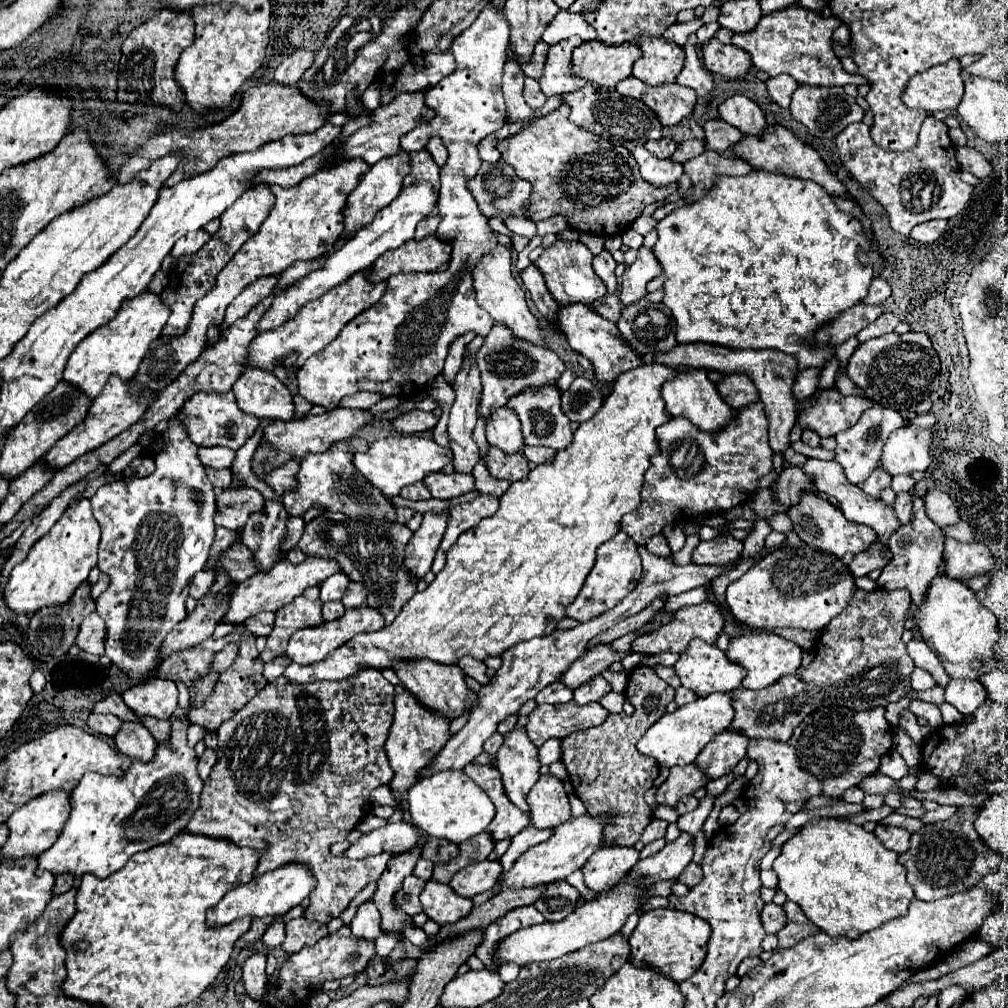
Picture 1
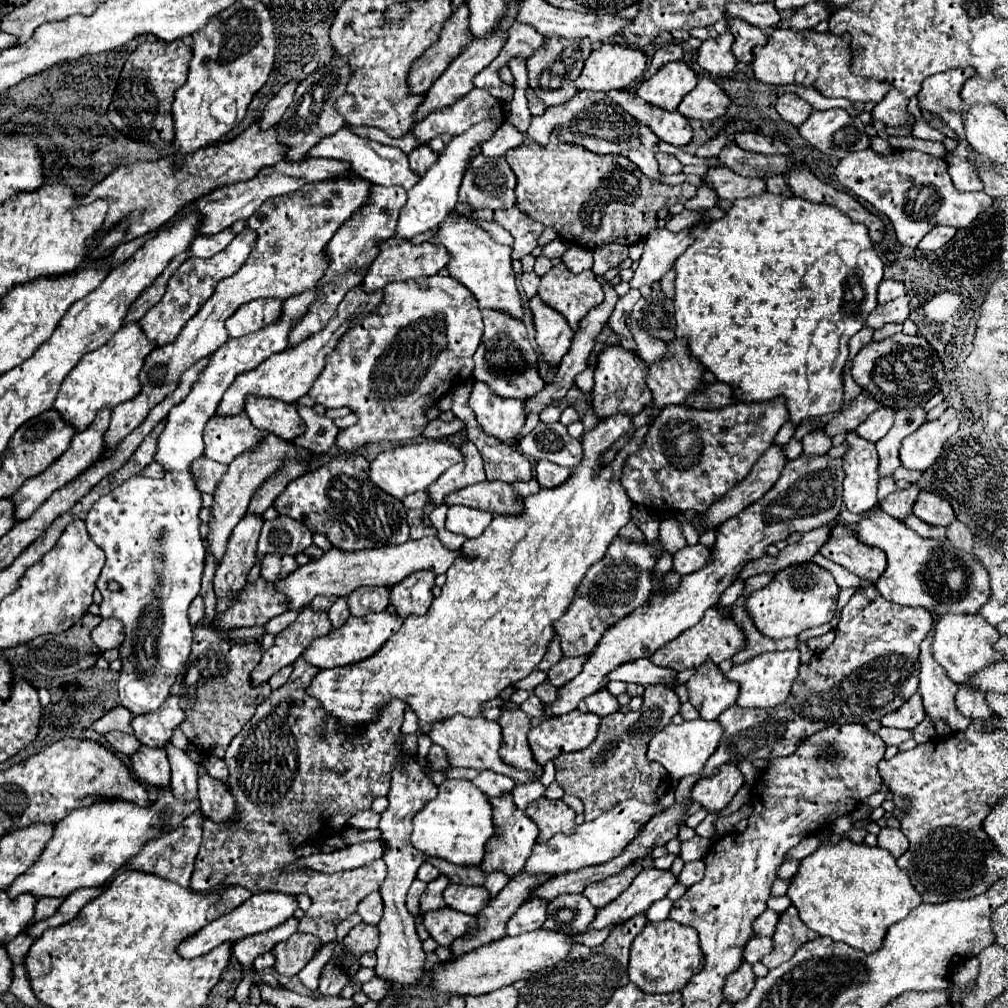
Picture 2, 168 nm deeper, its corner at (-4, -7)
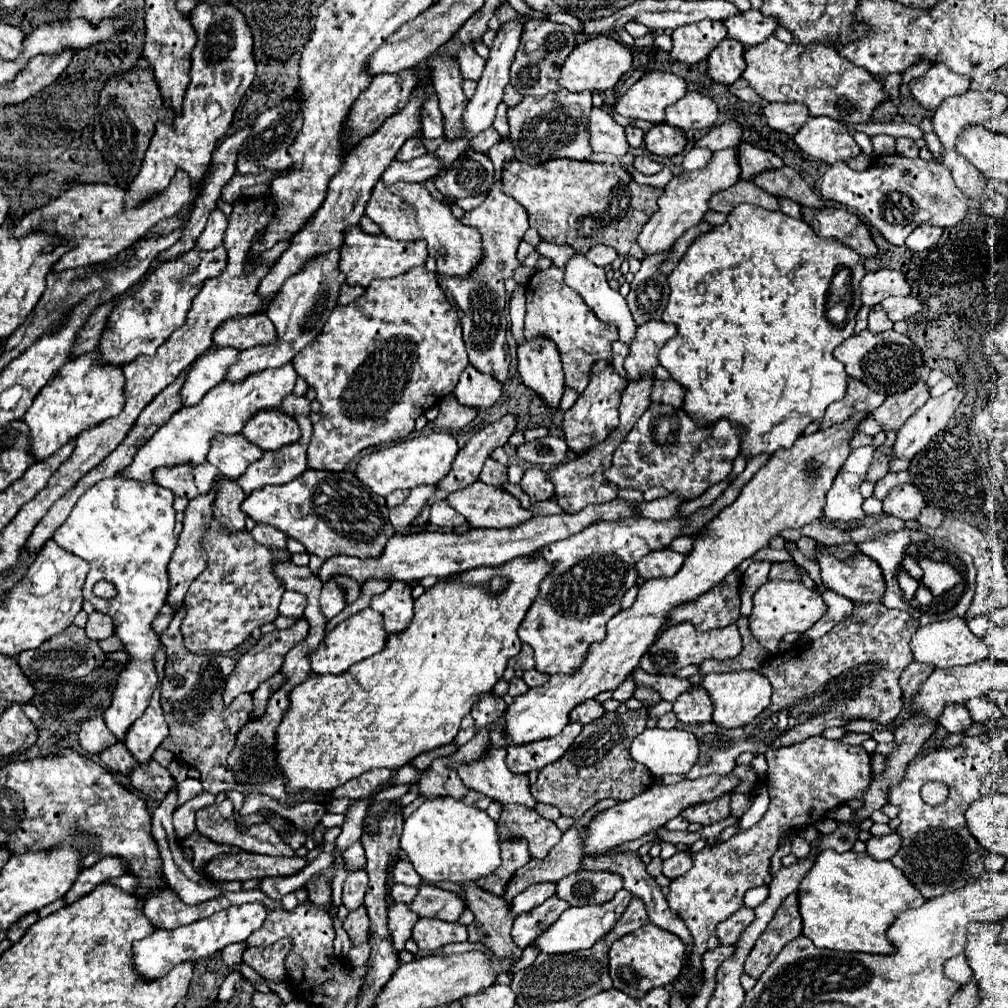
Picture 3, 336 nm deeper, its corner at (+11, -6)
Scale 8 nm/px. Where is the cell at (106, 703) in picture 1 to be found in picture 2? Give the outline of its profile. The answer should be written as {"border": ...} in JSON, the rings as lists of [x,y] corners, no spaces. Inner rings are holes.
{"border":[[[114,707],[112,711],[108,711],[104,717],[100,717],[94,723],[94,731],[98,735],[108,735],[110,731],[120,731],[120,733],[132,733],[132,713],[128,713],[128,709],[124,707]]]}

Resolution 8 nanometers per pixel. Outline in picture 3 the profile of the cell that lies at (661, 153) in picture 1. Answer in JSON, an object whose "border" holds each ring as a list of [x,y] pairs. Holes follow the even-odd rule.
{"border":[[[643,154],[635,156],[633,166],[635,166],[641,174],[657,174],[657,172],[661,172],[661,168],[663,168],[659,162],[655,162],[655,160],[651,160],[649,156],[643,156]]]}

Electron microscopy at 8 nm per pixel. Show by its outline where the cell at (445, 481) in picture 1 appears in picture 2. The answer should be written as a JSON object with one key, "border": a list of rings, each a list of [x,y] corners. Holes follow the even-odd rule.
{"border":[[[480,481],[476,485],[458,489],[446,497],[446,505],[466,505],[498,515],[516,515],[524,509],[524,499],[514,491],[510,483]]]}

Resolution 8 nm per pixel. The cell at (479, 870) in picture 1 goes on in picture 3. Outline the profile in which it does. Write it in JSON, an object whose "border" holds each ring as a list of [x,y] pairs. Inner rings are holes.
{"border":[[[421,884],[419,894],[411,902],[411,910],[417,912],[421,918],[439,918],[455,922],[465,910],[465,902],[449,890],[441,890],[431,884]]]}

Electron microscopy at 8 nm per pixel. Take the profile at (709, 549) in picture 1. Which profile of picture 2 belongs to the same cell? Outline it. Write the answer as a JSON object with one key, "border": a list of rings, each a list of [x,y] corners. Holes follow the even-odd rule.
{"border":[[[688,545],[684,549],[678,549],[672,555],[672,559],[674,559],[672,569],[678,575],[688,575],[688,573],[702,569],[710,561],[710,549],[702,545]]]}

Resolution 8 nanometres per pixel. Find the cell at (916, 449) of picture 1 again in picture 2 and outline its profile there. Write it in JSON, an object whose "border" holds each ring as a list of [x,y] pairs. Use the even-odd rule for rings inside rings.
{"border":[[[948,407],[938,419],[926,421],[902,441],[900,461],[906,469],[926,471],[942,453],[944,443],[958,431],[958,413],[954,407]]]}

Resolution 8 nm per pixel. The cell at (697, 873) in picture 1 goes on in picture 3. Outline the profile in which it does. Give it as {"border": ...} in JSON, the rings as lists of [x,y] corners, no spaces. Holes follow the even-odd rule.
{"border":[[[677,852],[675,856],[663,860],[663,874],[669,878],[669,880],[675,880],[683,874],[689,872],[689,868],[693,866],[693,860],[691,860],[691,854],[685,854],[685,852]]]}

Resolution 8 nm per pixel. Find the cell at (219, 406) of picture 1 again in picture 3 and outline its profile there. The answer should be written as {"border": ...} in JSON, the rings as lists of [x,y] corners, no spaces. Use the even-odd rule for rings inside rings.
{"border":[[[217,434],[211,440],[211,448],[207,454],[207,462],[219,468],[219,472],[231,480],[237,480],[249,464],[259,460],[263,456],[263,450],[255,444],[249,444],[243,434]]]}

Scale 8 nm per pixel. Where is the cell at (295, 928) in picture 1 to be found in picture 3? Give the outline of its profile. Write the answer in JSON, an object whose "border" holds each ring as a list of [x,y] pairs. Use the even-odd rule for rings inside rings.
{"border":[[[281,938],[279,942],[265,946],[265,948],[247,948],[243,952],[243,962],[251,966],[261,976],[281,982],[285,980],[285,958],[291,952],[291,940]]]}

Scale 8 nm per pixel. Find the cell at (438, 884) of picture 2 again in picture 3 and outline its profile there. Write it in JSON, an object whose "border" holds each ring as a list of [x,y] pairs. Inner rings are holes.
{"border":[[[393,904],[389,908],[389,932],[393,936],[393,946],[397,952],[405,948],[407,938],[411,936],[411,930],[419,916],[409,908],[409,904]]]}

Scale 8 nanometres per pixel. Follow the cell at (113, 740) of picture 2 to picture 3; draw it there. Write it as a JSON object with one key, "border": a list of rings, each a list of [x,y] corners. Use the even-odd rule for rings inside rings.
{"border":[[[113,744],[109,748],[105,748],[105,752],[99,754],[99,758],[103,760],[103,764],[111,770],[117,770],[117,772],[123,772],[123,774],[129,774],[133,770],[133,766],[137,764],[135,758],[131,756],[131,752],[125,748],[125,744]]]}

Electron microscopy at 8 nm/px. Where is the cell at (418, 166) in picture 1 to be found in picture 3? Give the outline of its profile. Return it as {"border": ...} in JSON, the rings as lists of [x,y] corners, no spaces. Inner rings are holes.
{"border":[[[419,132],[415,138],[411,138],[411,140],[407,140],[407,142],[403,144],[395,158],[401,160],[401,162],[409,162],[409,160],[413,160],[413,158],[419,158],[419,156],[427,154],[427,150],[425,150],[425,146],[419,142],[419,138],[421,138],[421,132]]]}

